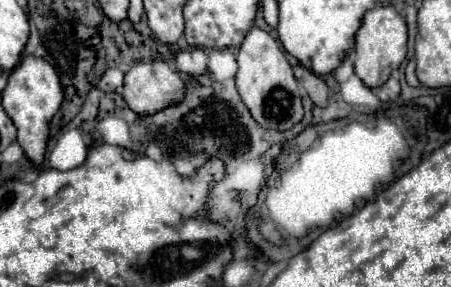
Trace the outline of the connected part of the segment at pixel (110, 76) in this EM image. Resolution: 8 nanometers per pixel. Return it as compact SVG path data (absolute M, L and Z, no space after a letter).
M107 68L97 82L97 88L103 92L115 92L123 86L123 72L119 68Z

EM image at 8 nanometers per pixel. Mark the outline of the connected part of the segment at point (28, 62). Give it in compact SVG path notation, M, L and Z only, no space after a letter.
M25 56L11 72L3 94L3 108L17 126L17 142L33 164L41 164L49 140L49 122L59 110L63 100L63 88L55 68L37 56Z

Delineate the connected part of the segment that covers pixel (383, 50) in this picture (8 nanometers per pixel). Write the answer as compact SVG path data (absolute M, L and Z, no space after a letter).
M375 6L367 10L361 22L361 28L355 36L355 74L363 80L365 86L375 88L383 84L391 70L397 68L407 54L407 24L403 16L393 6Z

